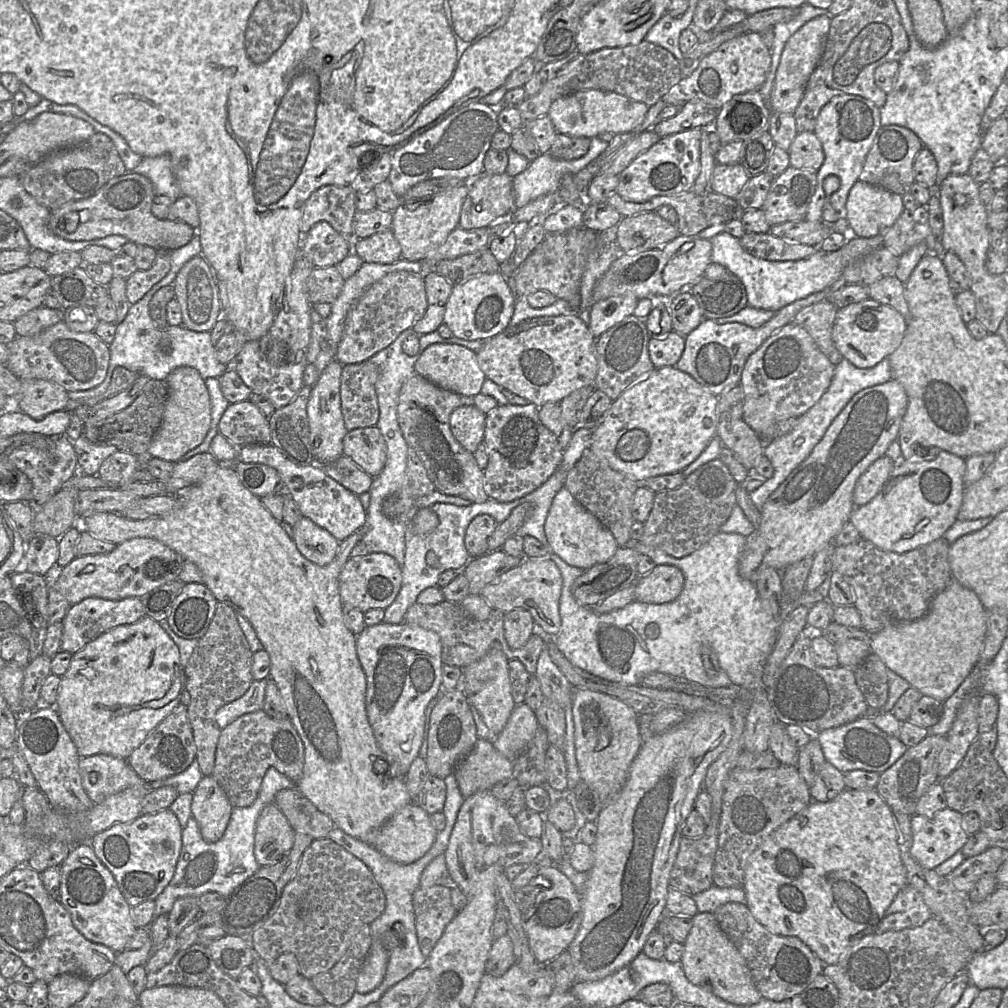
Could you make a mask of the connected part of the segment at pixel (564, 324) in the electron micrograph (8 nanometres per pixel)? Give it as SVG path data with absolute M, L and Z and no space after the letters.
M578 315L537 317L508 326L485 340L476 358L487 379L541 407L548 402L561 402L582 387L595 386L596 340Z

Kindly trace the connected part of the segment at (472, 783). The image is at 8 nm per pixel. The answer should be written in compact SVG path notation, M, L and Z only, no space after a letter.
M478 738L471 752L456 766L453 775L466 799L512 778L513 764L494 747L492 740Z

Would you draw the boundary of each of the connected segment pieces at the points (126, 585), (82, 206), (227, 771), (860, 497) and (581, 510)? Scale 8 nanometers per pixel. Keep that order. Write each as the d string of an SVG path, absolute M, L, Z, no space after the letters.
M133 538L117 545L108 554L76 557L62 568L55 589L70 605L88 597L106 600L141 598L159 586L178 580L184 562L185 559L180 554L155 539Z
M127 172L109 180L93 195L68 201L50 211L49 229L69 241L84 241L121 235L136 245L142 244L155 250L172 251L187 244L197 233L185 222L158 219L151 211L155 192L151 181L138 173Z
M259 710L237 718L221 730L212 776L225 791L232 806L248 807L255 802L263 778L270 767L276 768L296 785L303 775L304 763L303 742L291 721L288 718L274 719L267 715L264 710Z
M882 456L867 468L854 487L852 500L855 507L867 504L878 494L895 464L889 457Z
M566 487L555 495L544 527L550 551L569 565L583 570L607 562L618 549L610 530L586 510Z

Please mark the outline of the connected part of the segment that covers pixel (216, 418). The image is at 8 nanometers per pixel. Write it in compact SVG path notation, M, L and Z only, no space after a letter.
M207 378L205 379L205 385L207 387L210 406L211 406L211 423L209 430L204 440L196 448L188 451L181 460L186 461L194 455L208 452L210 449L210 443L218 432L218 423L225 412L226 408L230 404L227 399L223 396L220 383L218 378Z

